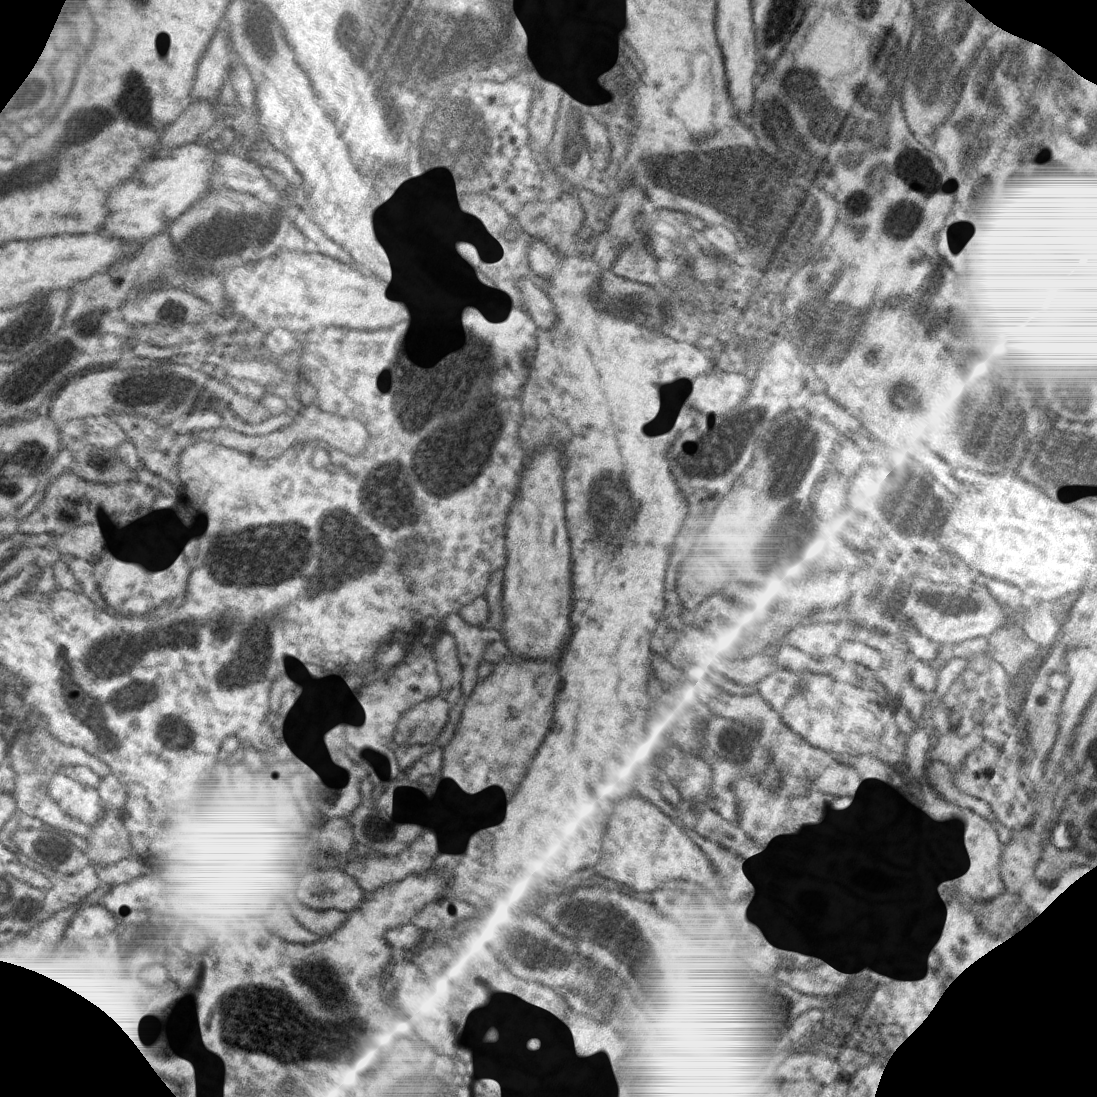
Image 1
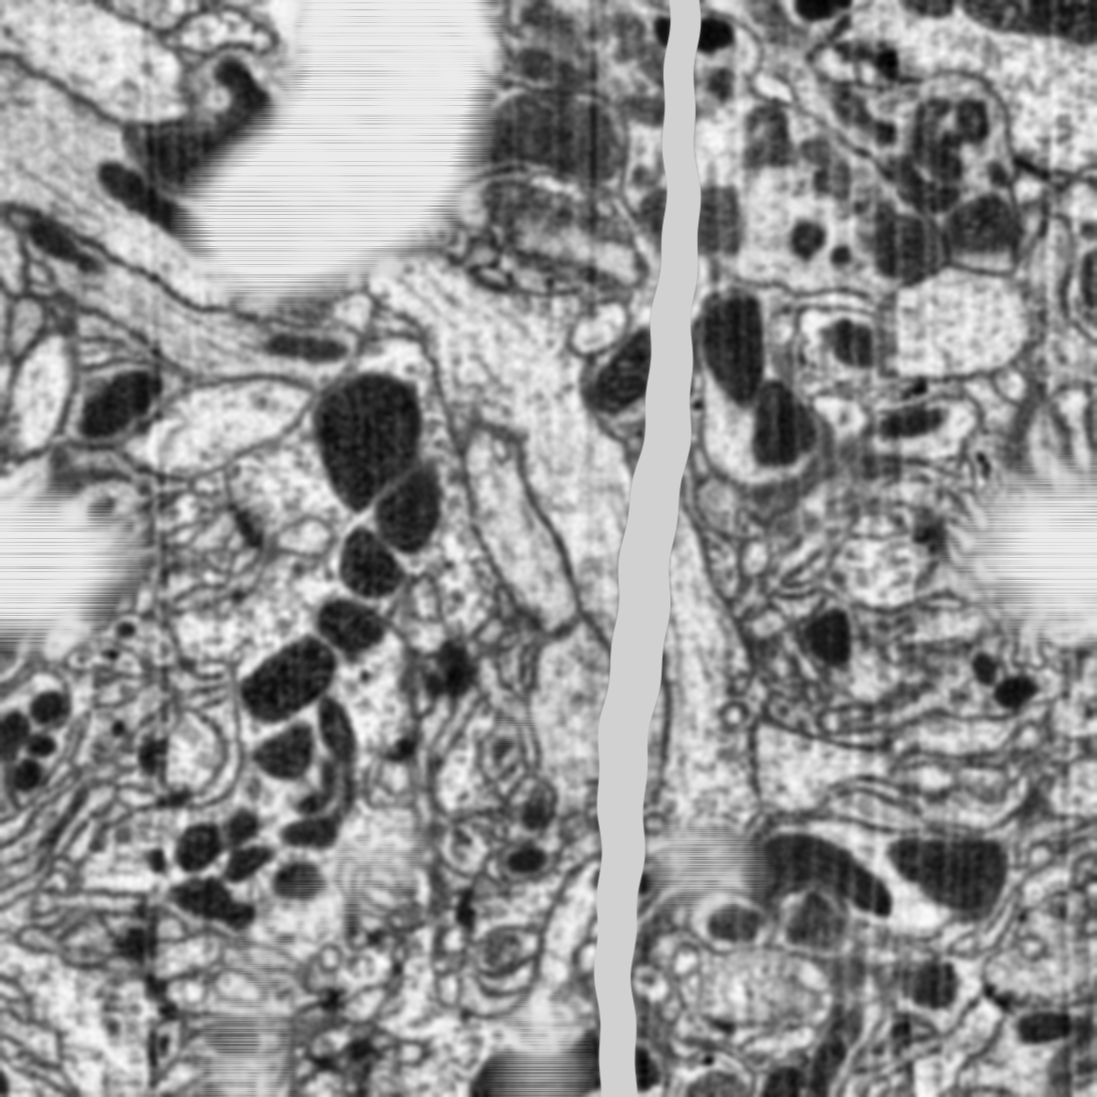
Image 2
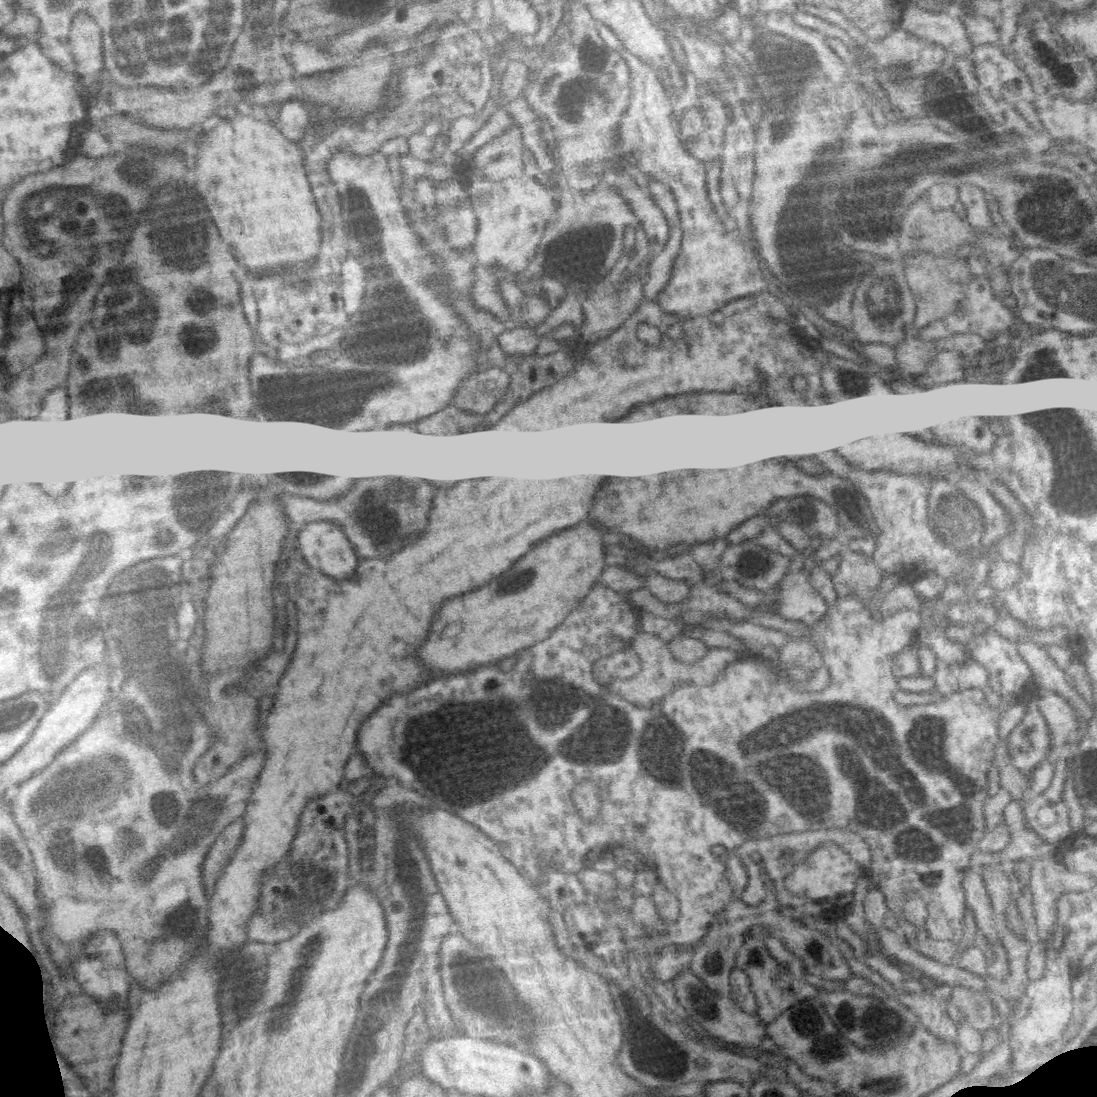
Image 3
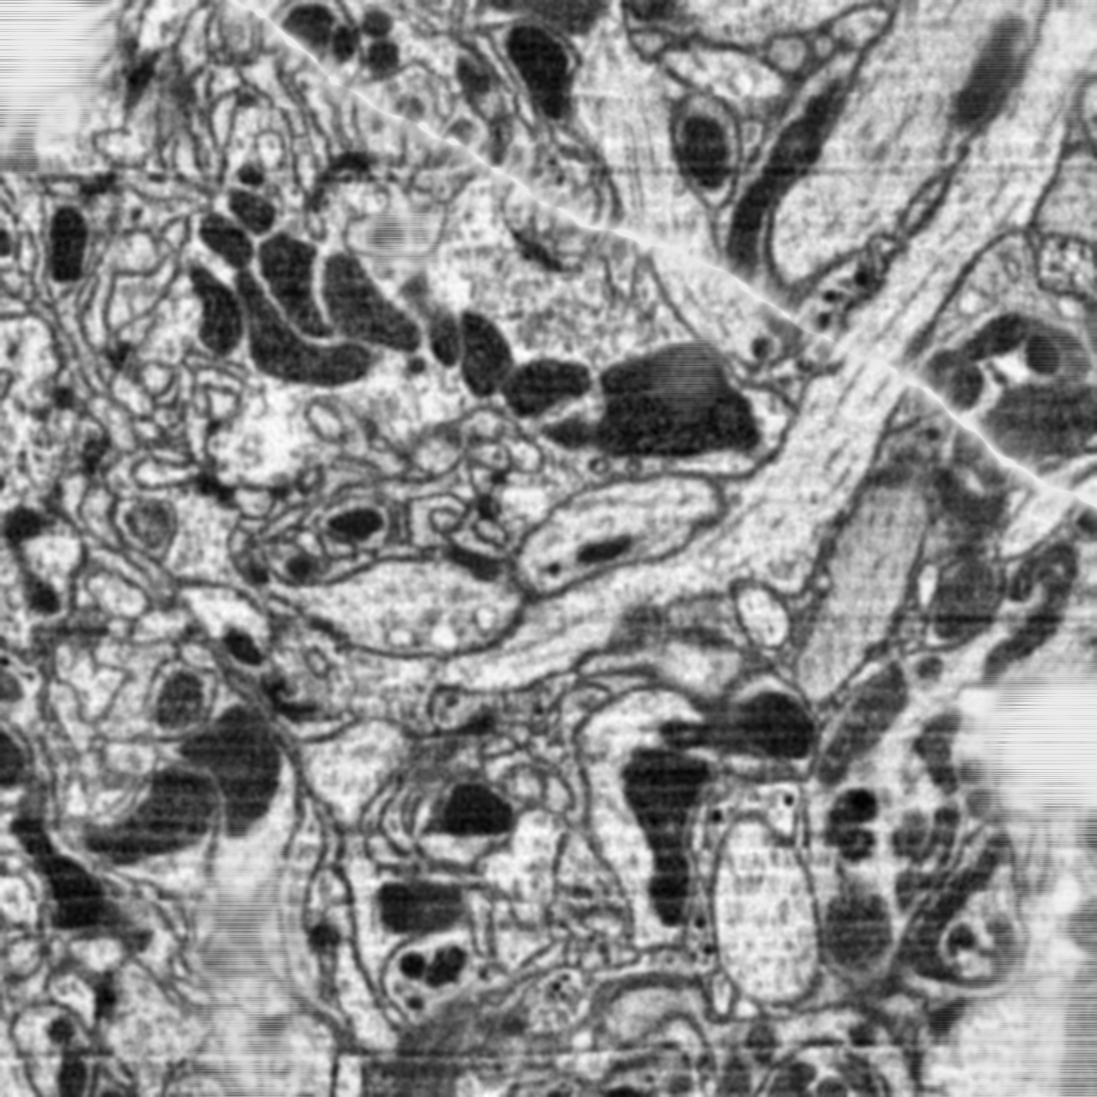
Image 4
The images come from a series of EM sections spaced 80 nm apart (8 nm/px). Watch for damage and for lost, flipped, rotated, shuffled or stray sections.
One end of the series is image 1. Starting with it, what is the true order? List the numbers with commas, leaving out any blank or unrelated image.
1, 2, 3, 4

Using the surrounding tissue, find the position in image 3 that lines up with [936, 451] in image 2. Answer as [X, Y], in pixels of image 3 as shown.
[375, 177]

